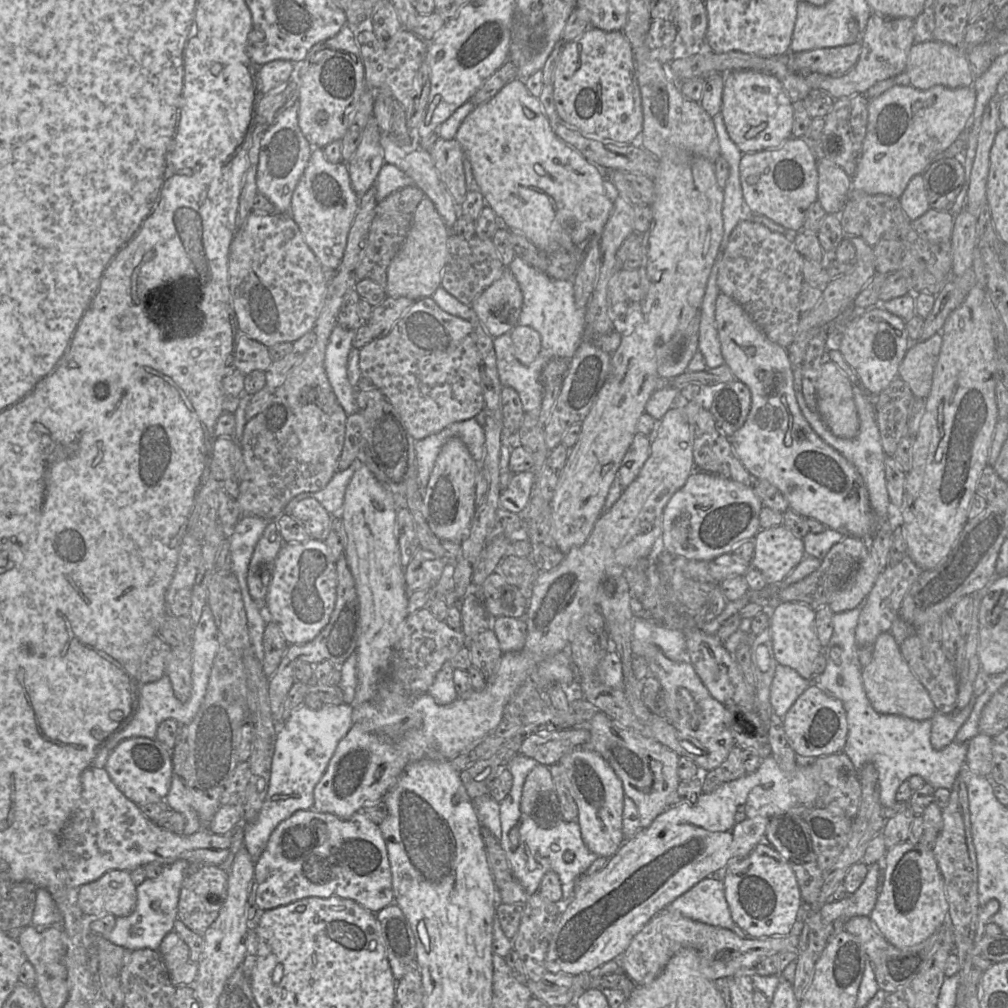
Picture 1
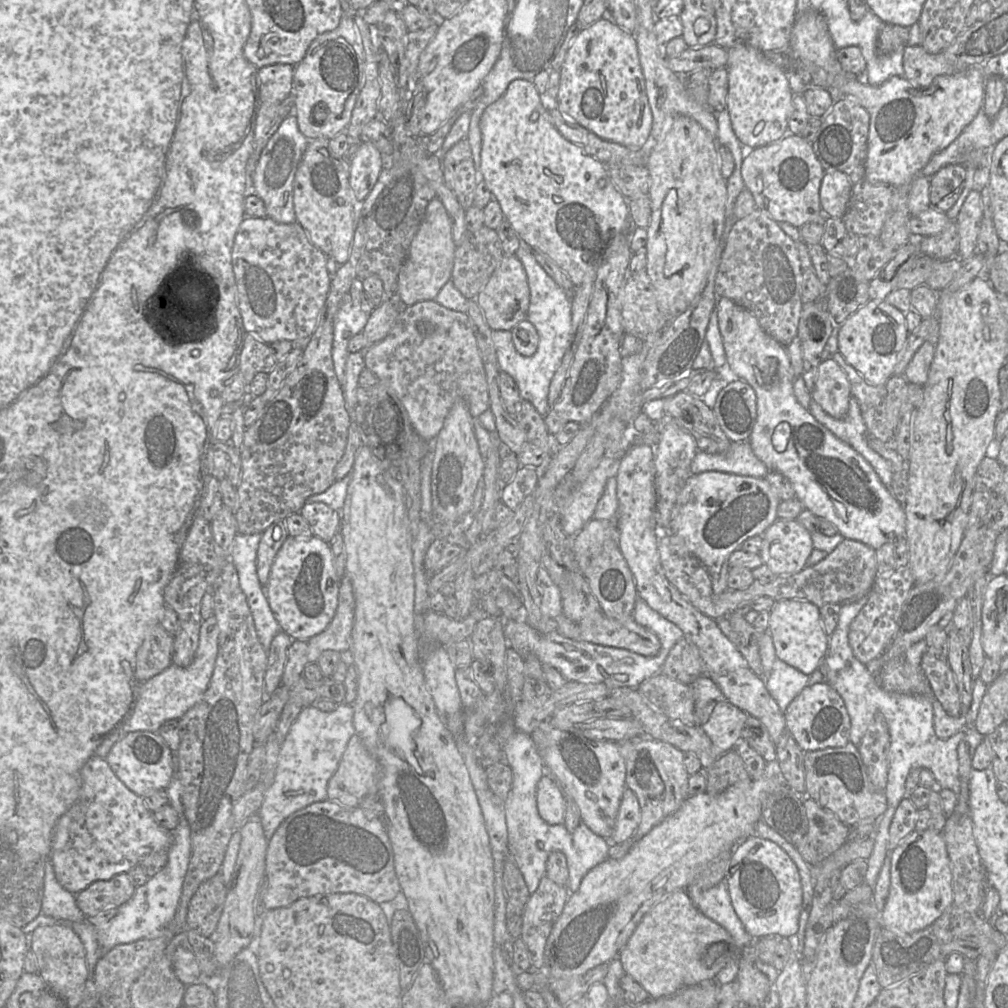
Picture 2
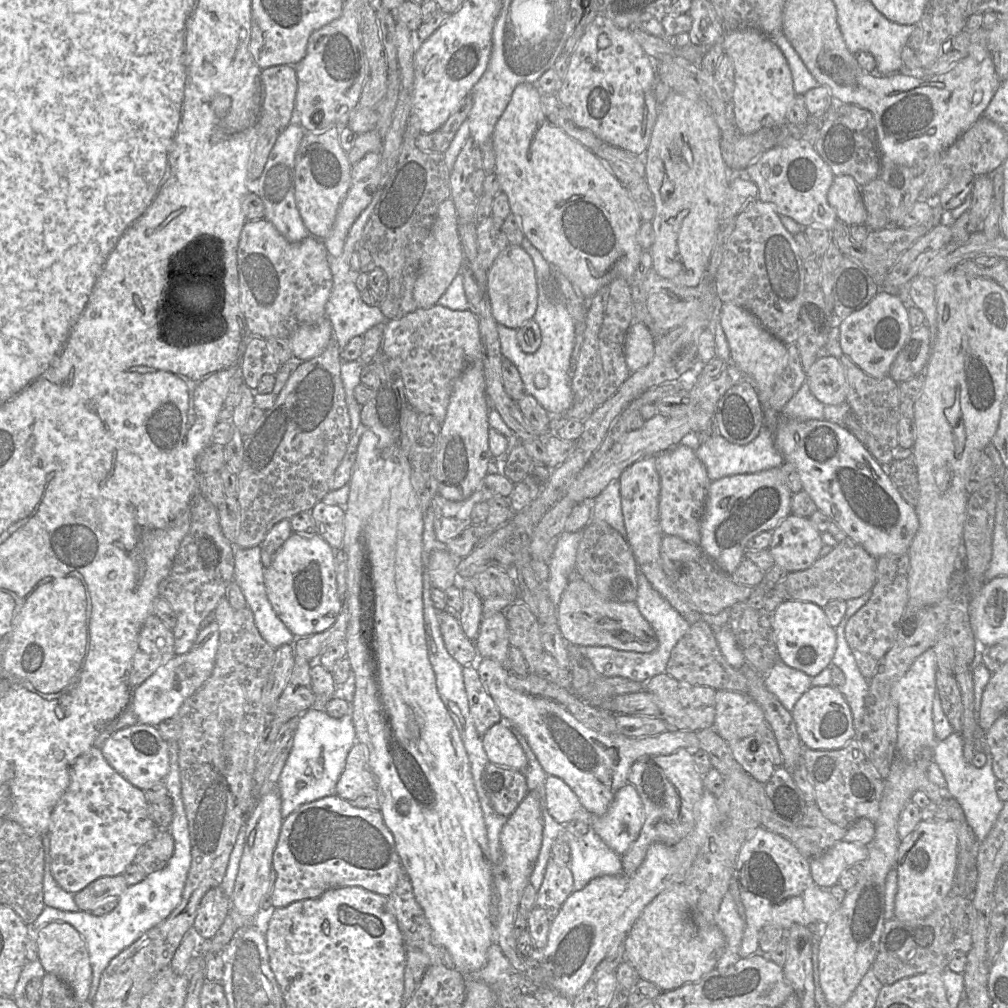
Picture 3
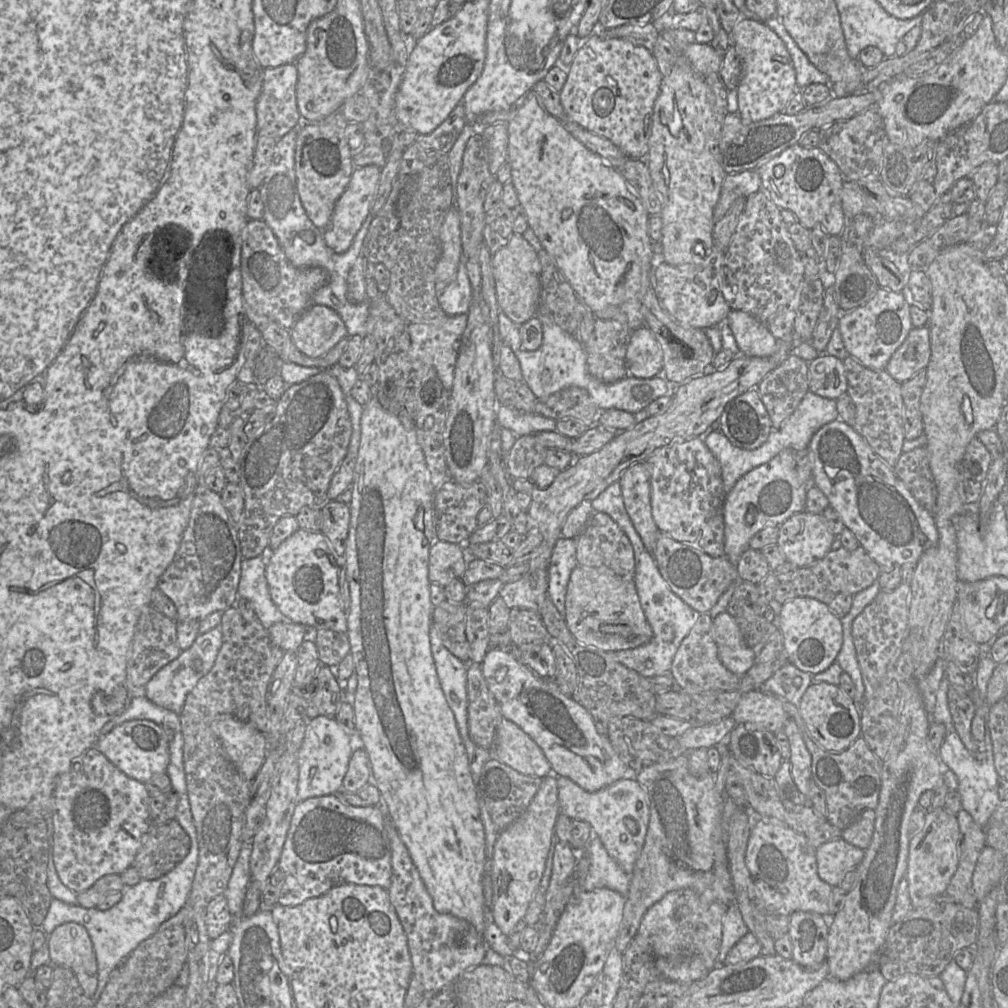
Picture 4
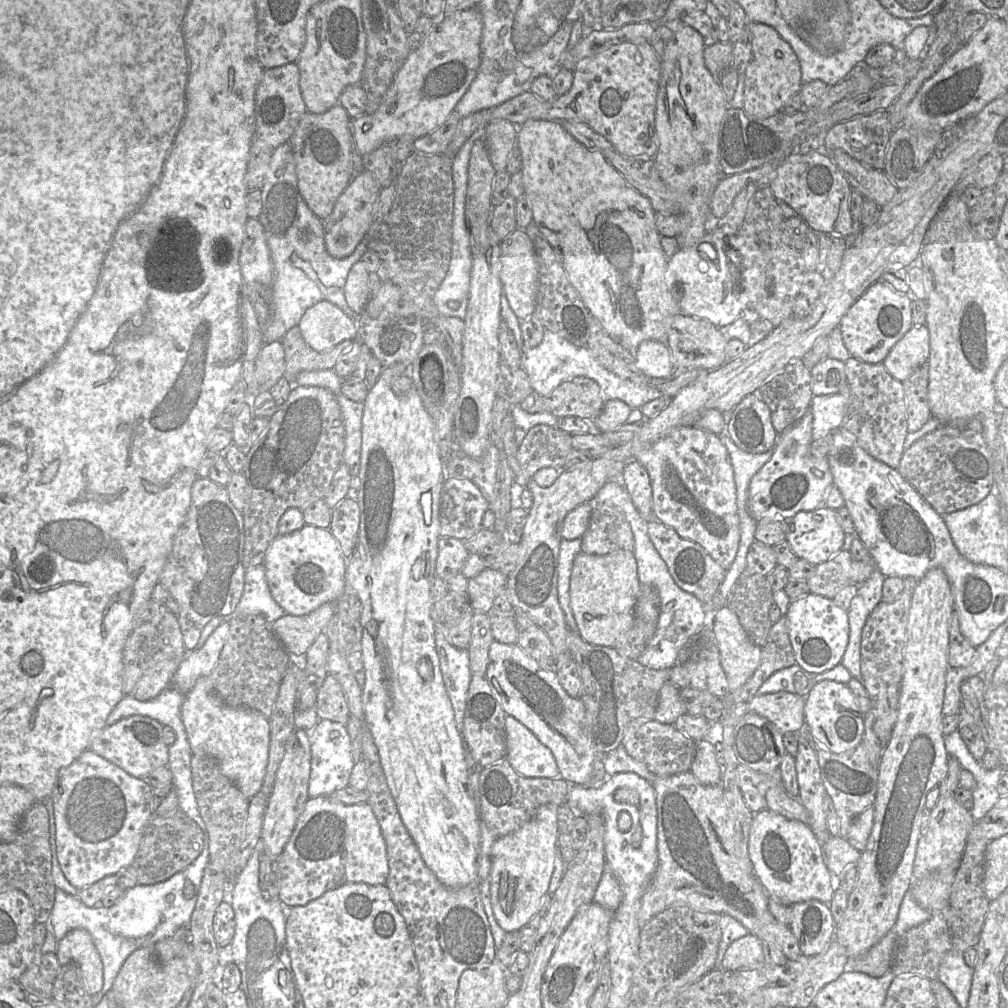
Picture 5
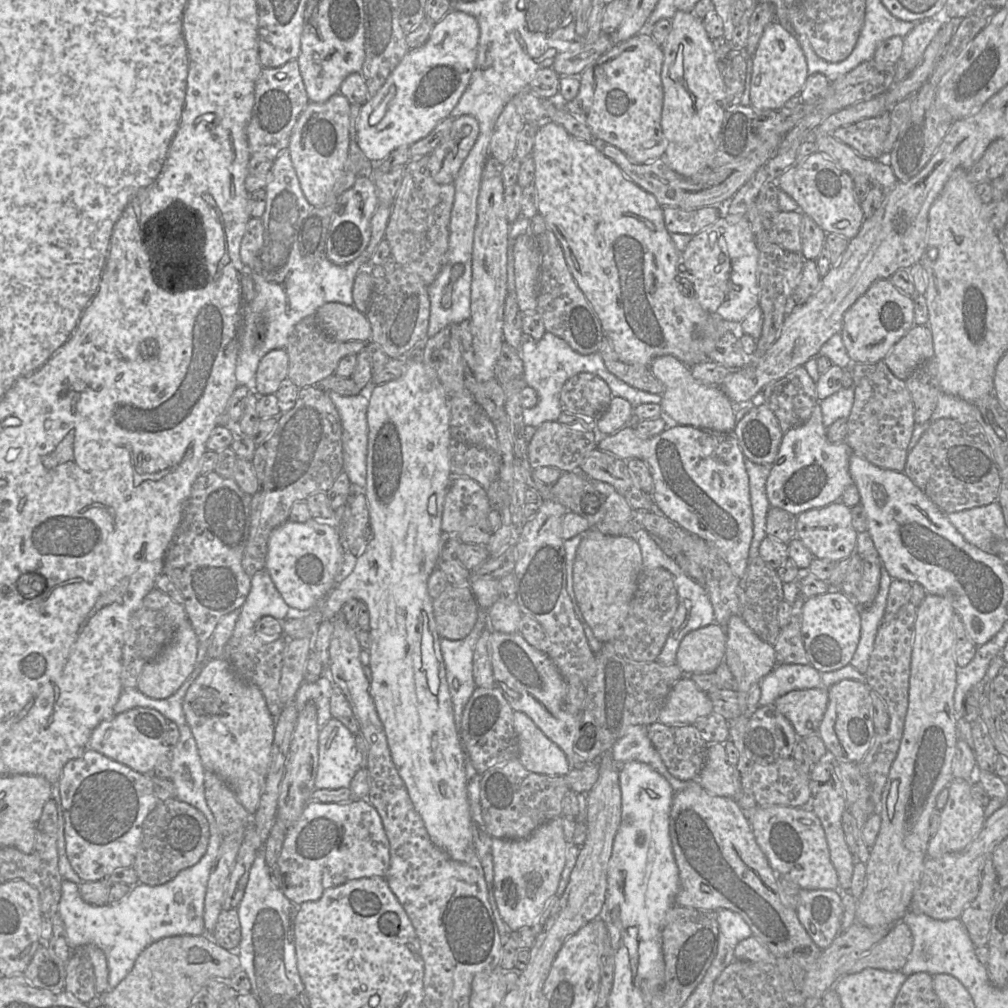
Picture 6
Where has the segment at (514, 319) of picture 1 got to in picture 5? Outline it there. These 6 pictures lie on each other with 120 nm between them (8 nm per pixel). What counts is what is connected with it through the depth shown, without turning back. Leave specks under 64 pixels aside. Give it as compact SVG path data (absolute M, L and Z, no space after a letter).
M515 229L500 243L500 280L509 306L520 321L534 314L538 291L538 261L533 241L525 229Z

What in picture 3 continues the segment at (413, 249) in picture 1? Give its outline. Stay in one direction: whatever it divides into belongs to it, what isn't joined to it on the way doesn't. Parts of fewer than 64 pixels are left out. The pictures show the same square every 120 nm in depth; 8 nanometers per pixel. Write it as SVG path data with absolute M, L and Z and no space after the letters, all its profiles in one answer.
M451 199L444 200L438 207L435 221L423 245L420 269L413 289L413 298L419 309L427 309L437 304L456 275L462 270L464 255L458 223L459 218L454 202Z

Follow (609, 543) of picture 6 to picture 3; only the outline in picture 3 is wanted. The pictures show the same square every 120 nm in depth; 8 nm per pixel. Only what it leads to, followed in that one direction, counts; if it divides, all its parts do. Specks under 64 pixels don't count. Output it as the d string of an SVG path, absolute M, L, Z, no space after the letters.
M581 577L569 580L557 607L557 623L566 642L577 646L649 653L659 645L654 629L640 613L636 602L607 601Z

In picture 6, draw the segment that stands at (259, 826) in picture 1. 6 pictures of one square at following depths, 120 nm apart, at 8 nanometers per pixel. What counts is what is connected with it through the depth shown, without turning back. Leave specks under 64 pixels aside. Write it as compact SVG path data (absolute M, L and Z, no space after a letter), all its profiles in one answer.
M331 718L319 732L315 789L349 788L360 767L354 734L342 722Z

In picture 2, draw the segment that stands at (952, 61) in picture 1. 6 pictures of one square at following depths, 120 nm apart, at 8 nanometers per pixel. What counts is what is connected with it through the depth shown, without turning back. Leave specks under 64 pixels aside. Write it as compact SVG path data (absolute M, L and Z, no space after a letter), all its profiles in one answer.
M917 45L917 46L905 46L905 49L904 49L904 54L903 54L903 66L904 66L904 77L909 80L911 83L915 84L915 85L918 85L920 87L928 87L932 81L934 80L935 77L937 76L940 76L940 75L951 75L951 74L954 74L958 71L963 71L963 70L957 70L950 62L947 61L947 59L945 58L944 56L944 53L943 52L940 52L940 53L937 53L937 54L931 54L931 53L928 53L921 45Z

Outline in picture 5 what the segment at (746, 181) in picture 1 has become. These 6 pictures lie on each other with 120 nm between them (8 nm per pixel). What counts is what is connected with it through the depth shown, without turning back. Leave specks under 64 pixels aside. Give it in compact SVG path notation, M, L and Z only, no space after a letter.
M815 150L807 154L794 151L781 160L776 177L769 184L775 197L790 205L816 233L835 234L853 238L849 199L852 188L828 153Z

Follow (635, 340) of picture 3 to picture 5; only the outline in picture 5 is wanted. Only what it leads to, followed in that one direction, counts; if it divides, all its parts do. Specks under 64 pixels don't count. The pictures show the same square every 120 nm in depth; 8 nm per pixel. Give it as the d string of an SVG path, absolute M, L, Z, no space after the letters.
M645 340L635 351L636 366L651 378L667 378L675 372L667 345L661 341Z

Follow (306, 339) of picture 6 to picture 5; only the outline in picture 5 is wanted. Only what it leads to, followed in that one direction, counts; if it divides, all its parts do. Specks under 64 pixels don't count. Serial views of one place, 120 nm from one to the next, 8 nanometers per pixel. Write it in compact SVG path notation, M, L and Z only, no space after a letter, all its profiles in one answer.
M298 326L291 328L281 339L285 353L284 378L295 383L297 375L303 371L333 369L352 343L353 341L343 341L331 350L317 352L307 345Z

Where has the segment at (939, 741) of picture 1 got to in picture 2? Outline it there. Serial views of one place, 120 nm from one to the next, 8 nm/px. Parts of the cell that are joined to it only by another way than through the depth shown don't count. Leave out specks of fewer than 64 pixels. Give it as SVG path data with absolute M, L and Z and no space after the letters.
M972 693L972 702L967 714L956 717L948 715L936 698L931 698L933 706L933 726L935 734L940 739L948 739L967 725L973 725L981 702L976 702Z

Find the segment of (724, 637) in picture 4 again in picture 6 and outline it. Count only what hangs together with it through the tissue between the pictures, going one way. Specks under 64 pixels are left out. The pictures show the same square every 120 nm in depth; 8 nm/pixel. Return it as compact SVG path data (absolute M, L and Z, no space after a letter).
M738 614L733 615L729 619L724 629L727 636L724 661L727 666L729 666L737 681L737 690L748 693L754 684L760 683L762 679L777 665L774 646L761 640Z

